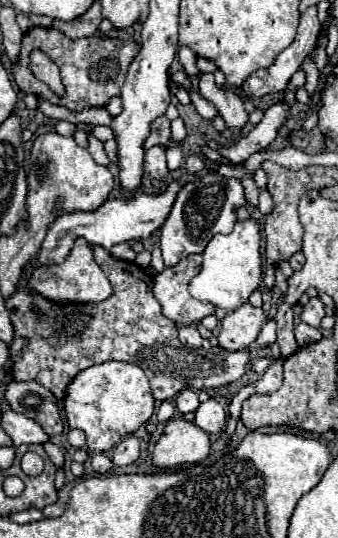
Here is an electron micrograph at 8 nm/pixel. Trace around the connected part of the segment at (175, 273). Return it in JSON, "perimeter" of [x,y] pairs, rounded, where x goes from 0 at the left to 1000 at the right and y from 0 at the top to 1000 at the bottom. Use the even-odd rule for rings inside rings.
{"perimeter":[[[559,474],[536,481],[530,493],[494,496],[459,515],[453,545],[476,563],[482,586],[524,604],[589,600],[601,589],[636,582],[636,571],[624,563],[583,559],[559,545],[559,522],[595,504],[595,489],[595,474]]]}

